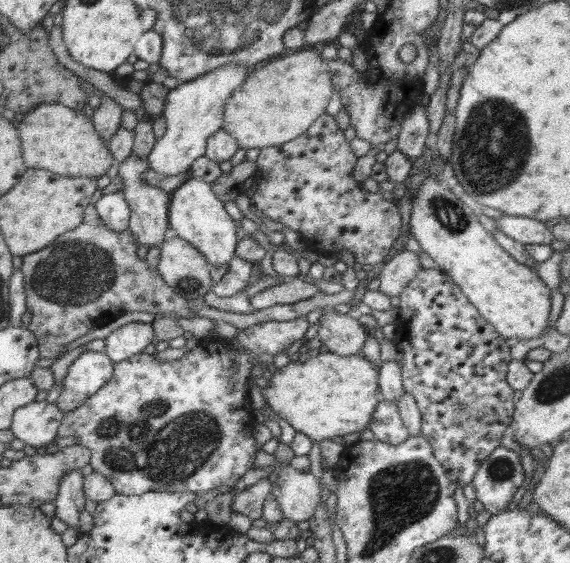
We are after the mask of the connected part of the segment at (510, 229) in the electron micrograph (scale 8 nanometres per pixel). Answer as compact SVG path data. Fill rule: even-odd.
M502 216L496 220L496 230L502 230L507 237L524 244L552 244L554 240L547 224L533 217Z

